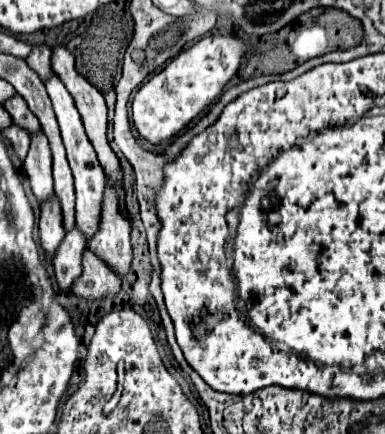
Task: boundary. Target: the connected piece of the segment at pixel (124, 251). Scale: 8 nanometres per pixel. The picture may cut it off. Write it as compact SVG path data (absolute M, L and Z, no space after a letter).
M106 180L106 194L102 204L100 230L90 240L90 250L104 260L112 272L124 278L132 264L132 244L130 244L130 224L120 214L118 194L112 180Z

